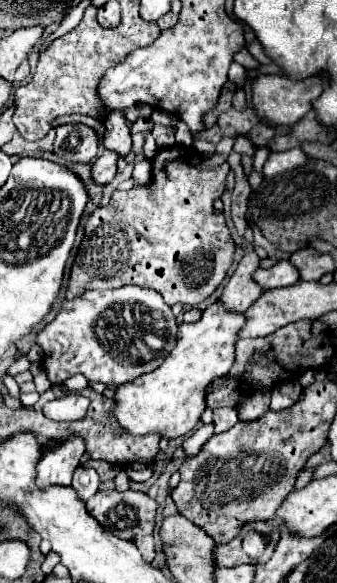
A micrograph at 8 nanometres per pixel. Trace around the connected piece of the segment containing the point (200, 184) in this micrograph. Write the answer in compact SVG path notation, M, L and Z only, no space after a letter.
M166 147L152 157L152 185L130 191L116 191L108 205L94 209L84 227L84 239L70 269L66 299L74 299L88 289L116 289L138 285L156 289L166 305L198 305L208 299L226 277L234 259L234 241L226 227L224 215L214 209L214 201L224 193L230 165L208 167L204 155L194 147Z

